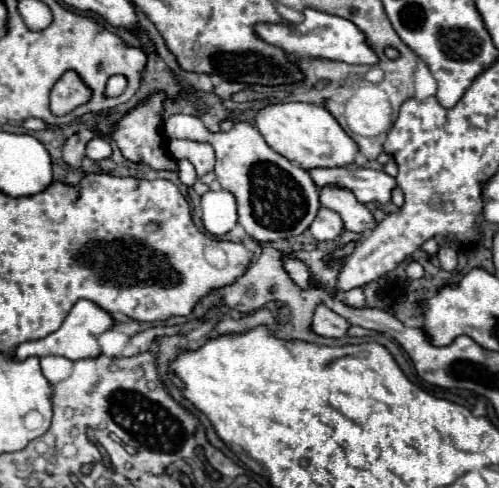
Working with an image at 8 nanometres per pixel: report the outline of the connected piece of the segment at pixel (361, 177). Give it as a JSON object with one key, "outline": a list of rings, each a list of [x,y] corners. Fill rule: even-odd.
{"outline":[[[315,168],[309,170],[317,188],[325,184],[335,184],[341,188],[349,188],[361,204],[387,204],[391,202],[391,192],[397,186],[397,180],[383,170],[369,168]]]}

